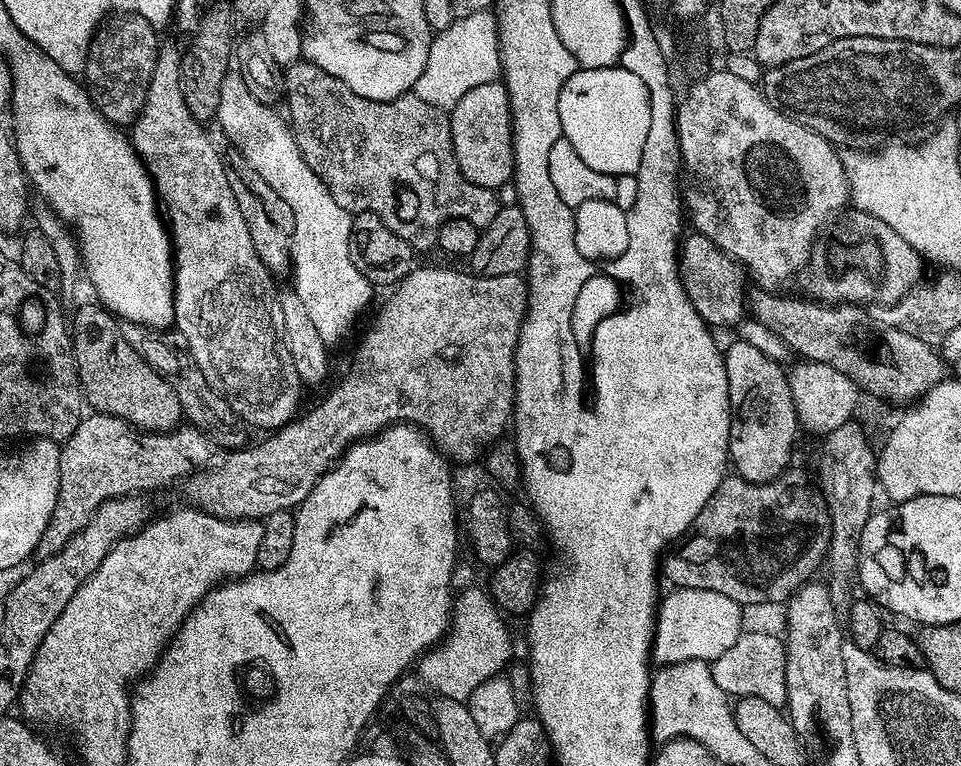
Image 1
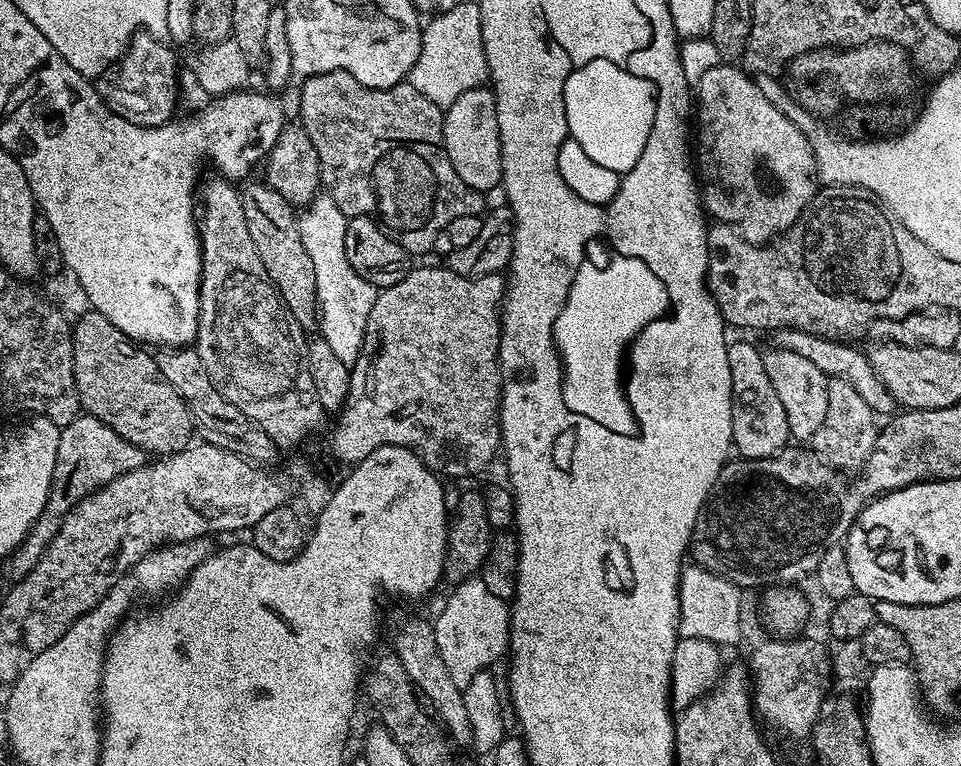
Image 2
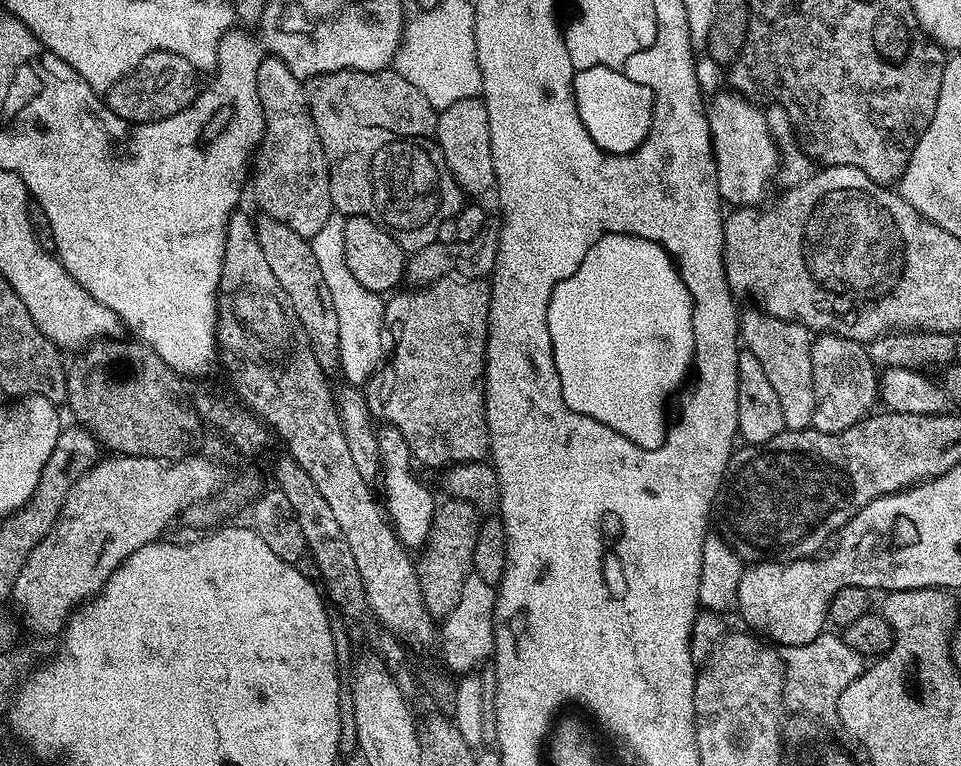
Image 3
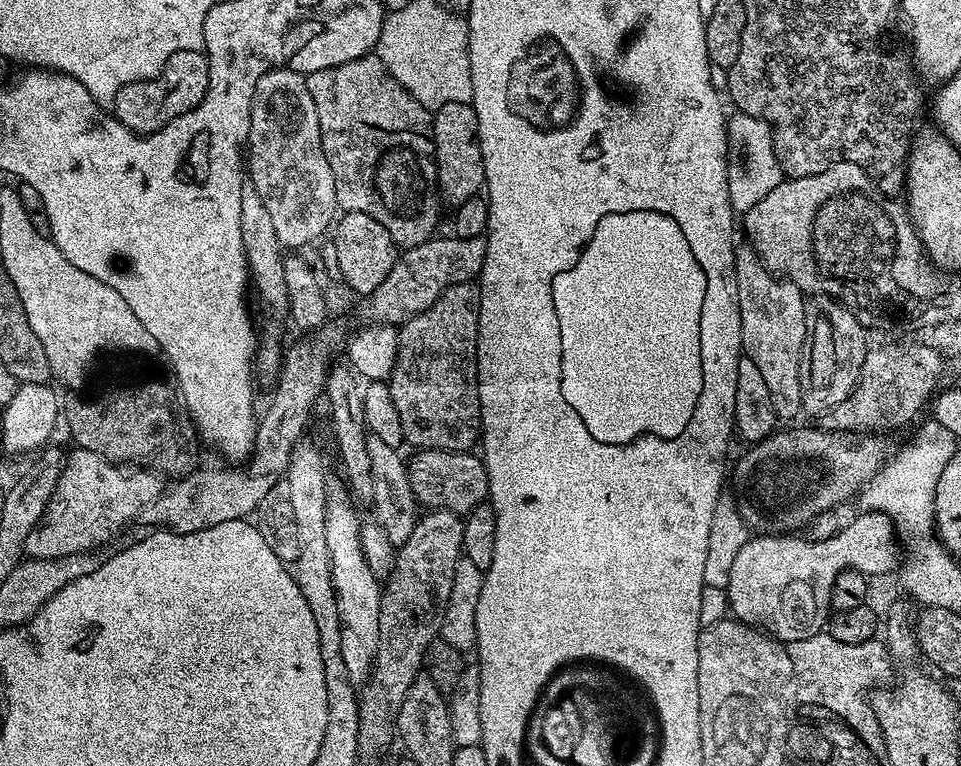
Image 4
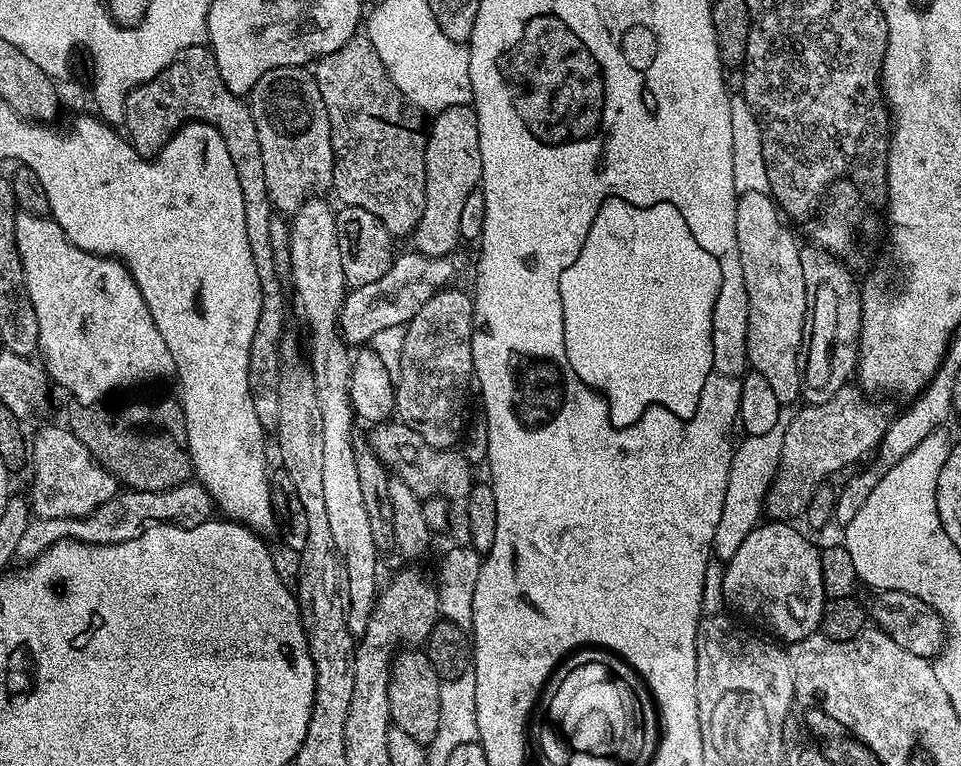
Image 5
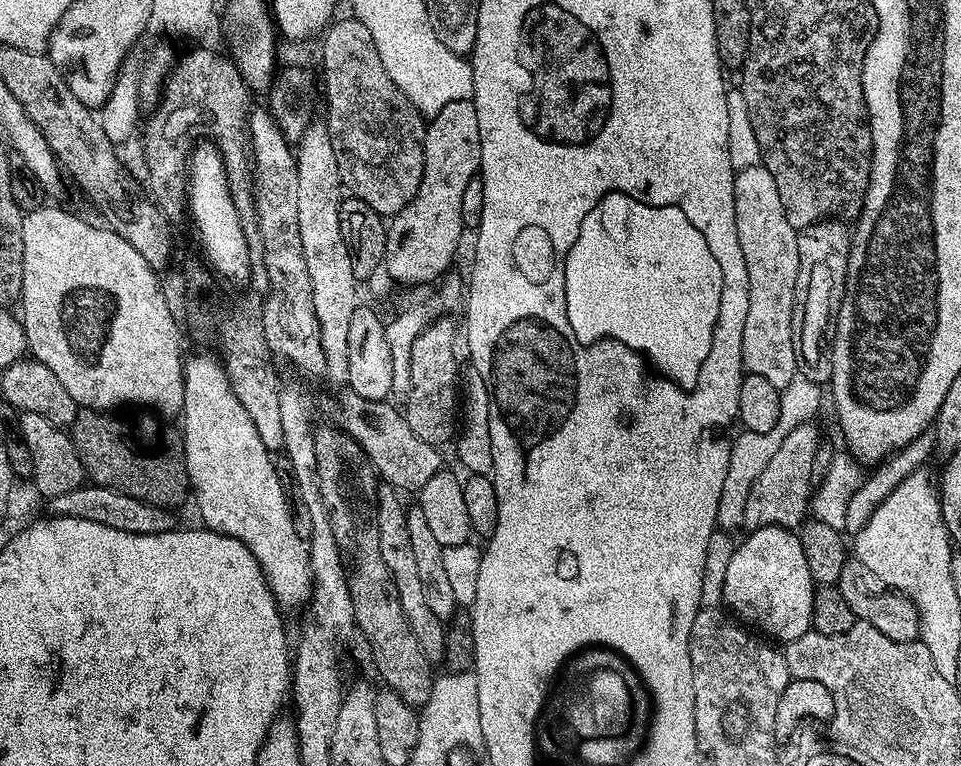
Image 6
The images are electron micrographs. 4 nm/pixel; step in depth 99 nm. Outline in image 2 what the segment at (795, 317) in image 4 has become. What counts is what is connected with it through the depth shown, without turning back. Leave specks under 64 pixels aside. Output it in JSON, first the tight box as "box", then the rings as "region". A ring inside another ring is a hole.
{"box":[764,346,829,442],"region":[[[772,346],[772,349],[764,352],[764,365],[774,391],[786,409],[789,437],[796,442],[811,441],[812,436],[818,434],[818,426],[826,422],[829,377],[818,370],[814,362],[808,362],[802,354],[779,346]]]}

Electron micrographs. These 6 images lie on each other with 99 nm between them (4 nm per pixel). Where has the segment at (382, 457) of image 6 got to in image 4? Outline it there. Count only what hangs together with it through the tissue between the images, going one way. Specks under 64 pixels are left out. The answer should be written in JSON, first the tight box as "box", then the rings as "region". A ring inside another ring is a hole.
{"box":[409,449,488,516],"region":[[[421,449],[413,460],[409,461],[409,476],[415,498],[423,507],[448,508],[456,515],[464,516],[483,503],[488,497],[488,471],[484,461],[471,451],[438,451]]]}

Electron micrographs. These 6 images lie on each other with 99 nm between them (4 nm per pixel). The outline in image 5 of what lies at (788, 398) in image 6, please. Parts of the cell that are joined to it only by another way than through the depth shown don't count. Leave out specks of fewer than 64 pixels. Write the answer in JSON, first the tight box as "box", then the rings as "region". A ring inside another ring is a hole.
{"box":[712,435,781,562],"region":[[[745,435],[743,439],[741,444],[739,441],[735,445],[732,454],[726,502],[722,502],[722,518],[718,522],[718,530],[714,530],[712,551],[715,559],[720,562],[734,558],[738,546],[746,542],[746,534],[750,534],[761,523],[762,513],[765,511],[765,496],[780,466],[781,441],[775,435]]]}

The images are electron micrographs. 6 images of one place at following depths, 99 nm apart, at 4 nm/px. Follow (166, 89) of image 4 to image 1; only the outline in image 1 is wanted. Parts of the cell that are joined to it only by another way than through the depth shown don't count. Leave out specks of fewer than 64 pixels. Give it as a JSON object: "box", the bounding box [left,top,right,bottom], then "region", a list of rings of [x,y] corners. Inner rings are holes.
{"box":[83,12,158,125],"region":[[[140,12],[112,14],[97,28],[92,44],[88,47],[88,59],[84,62],[83,83],[89,98],[111,124],[131,125],[144,110],[148,83],[154,74],[154,62],[158,51],[156,28]]]}

